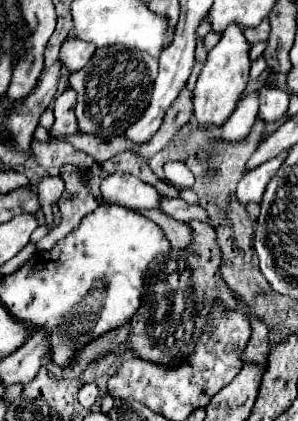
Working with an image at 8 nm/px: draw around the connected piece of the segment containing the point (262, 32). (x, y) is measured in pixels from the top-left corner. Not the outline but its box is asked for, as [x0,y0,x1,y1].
[244,19,270,45]

